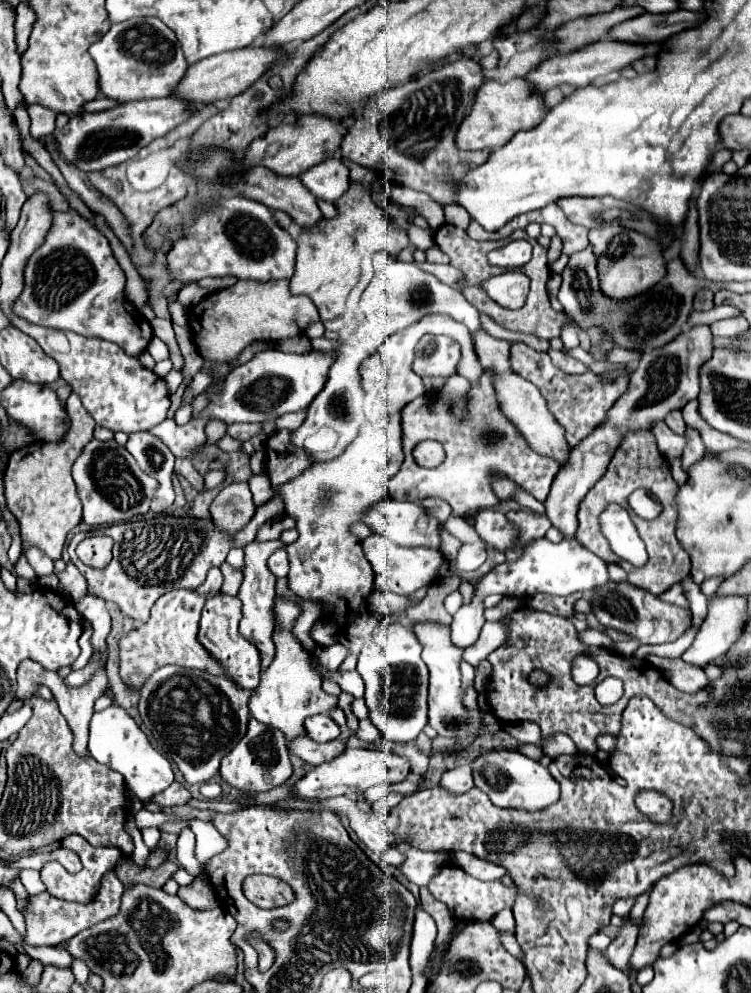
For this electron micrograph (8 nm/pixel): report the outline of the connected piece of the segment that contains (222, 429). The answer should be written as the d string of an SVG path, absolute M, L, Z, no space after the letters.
M211 419L205 428L207 443L214 445L223 436L227 435L227 425L217 419Z

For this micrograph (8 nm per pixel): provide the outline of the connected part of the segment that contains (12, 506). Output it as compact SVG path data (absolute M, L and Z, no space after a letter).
M77 395L67 399L67 413L73 423L69 439L65 443L31 443L9 455L9 465L5 471L5 501L9 511L17 517L21 525L21 539L25 547L39 547L49 557L59 559L67 533L83 521L83 505L77 495L77 485L73 481L71 469L75 459L83 453L85 443L93 439L95 423L93 417L81 405Z

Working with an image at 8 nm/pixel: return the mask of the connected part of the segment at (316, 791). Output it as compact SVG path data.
M345 749L333 761L321 763L305 773L293 787L293 797L297 799L329 799L337 795L353 797L361 791L367 791L373 785L381 783L399 783L407 779L409 763L403 757L397 757L389 751L369 751L369 749Z

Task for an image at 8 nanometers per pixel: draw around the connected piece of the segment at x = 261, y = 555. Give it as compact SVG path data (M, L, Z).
M265 541L265 543L249 543L243 551L245 551L245 571L243 571L243 583L239 587L239 599L241 599L241 611L243 611L243 619L239 623L239 633L253 643L259 649L261 655L261 671L265 671L273 661L275 655L275 647L271 641L271 633L273 633L273 599L275 599L275 577L269 573L267 569L267 557L279 549L285 547L281 541Z

